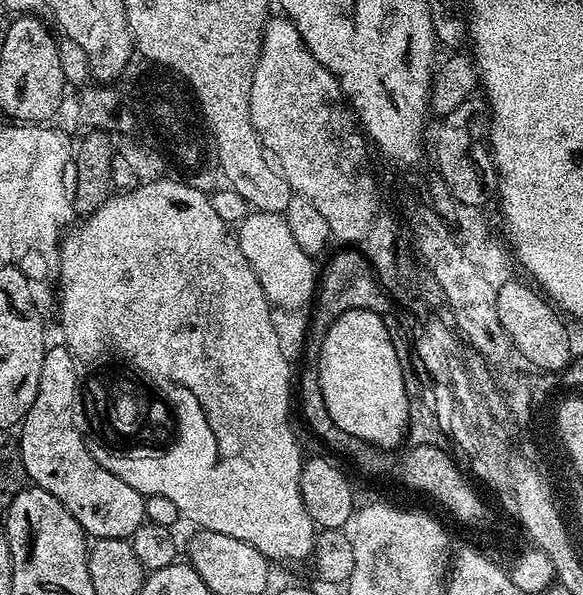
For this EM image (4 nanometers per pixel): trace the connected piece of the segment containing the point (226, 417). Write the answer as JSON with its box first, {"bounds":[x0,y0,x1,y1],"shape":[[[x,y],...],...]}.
{"bounds":[58,180,318,563],"shape":[[[145,180],[134,189],[117,192],[106,203],[102,203],[102,207],[98,207],[98,211],[94,211],[91,217],[83,218],[84,226],[77,233],[72,233],[69,237],[67,234],[60,242],[58,278],[60,277],[60,329],[64,332],[63,344],[67,345],[72,356],[80,363],[99,362],[106,355],[107,349],[116,349],[118,355],[124,353],[124,357],[132,357],[136,365],[144,365],[144,369],[152,373],[154,383],[158,383],[162,393],[168,393],[168,397],[172,397],[172,405],[176,405],[176,413],[180,413],[180,433],[174,438],[168,453],[148,453],[148,457],[140,457],[140,453],[104,449],[104,445],[100,445],[98,438],[94,436],[87,438],[88,450],[90,455],[94,455],[94,459],[98,459],[98,463],[102,463],[102,467],[106,467],[106,471],[110,471],[110,475],[122,479],[126,487],[134,487],[134,491],[144,497],[162,495],[165,499],[171,499],[174,507],[178,507],[181,518],[185,522],[193,521],[200,525],[196,527],[201,530],[230,535],[230,539],[242,539],[272,563],[304,561],[307,557],[309,560],[316,551],[318,527],[310,519],[306,503],[302,503],[300,472],[305,458],[301,456],[300,447],[291,430],[293,418],[288,418],[292,401],[294,405],[293,366],[282,355],[279,347],[278,335],[275,334],[272,322],[273,305],[263,293],[262,284],[242,253],[237,234],[232,229],[228,230],[227,223],[212,206],[213,198],[189,185],[187,180],[166,180]]]}

